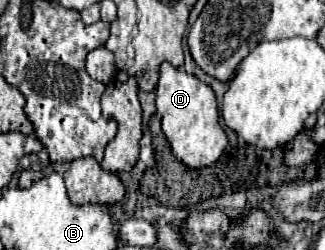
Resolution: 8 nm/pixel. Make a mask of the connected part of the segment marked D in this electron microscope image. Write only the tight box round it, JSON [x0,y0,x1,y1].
[155,63,227,169]

